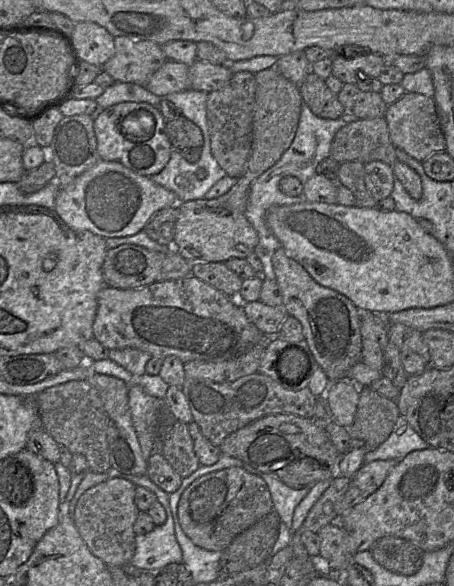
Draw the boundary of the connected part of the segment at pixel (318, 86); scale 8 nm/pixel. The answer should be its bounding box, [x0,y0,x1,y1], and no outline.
[299,72,346,119]

